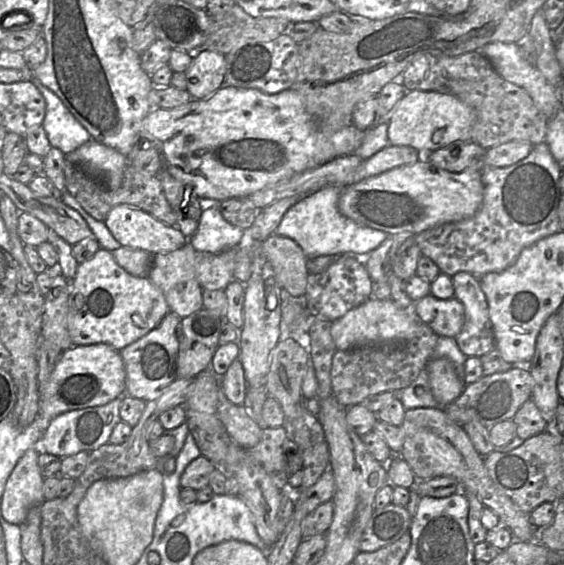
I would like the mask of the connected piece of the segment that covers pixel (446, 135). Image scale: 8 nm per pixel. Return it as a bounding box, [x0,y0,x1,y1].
[388,90,474,154]

